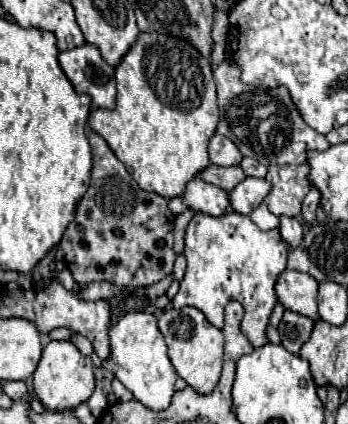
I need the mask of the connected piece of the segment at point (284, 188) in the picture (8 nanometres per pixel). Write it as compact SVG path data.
M277 164L269 166L265 178L271 182L273 188L265 196L265 202L275 216L295 218L301 214L301 202L305 194L311 190L307 174L309 174L309 164L299 164L295 168Z

